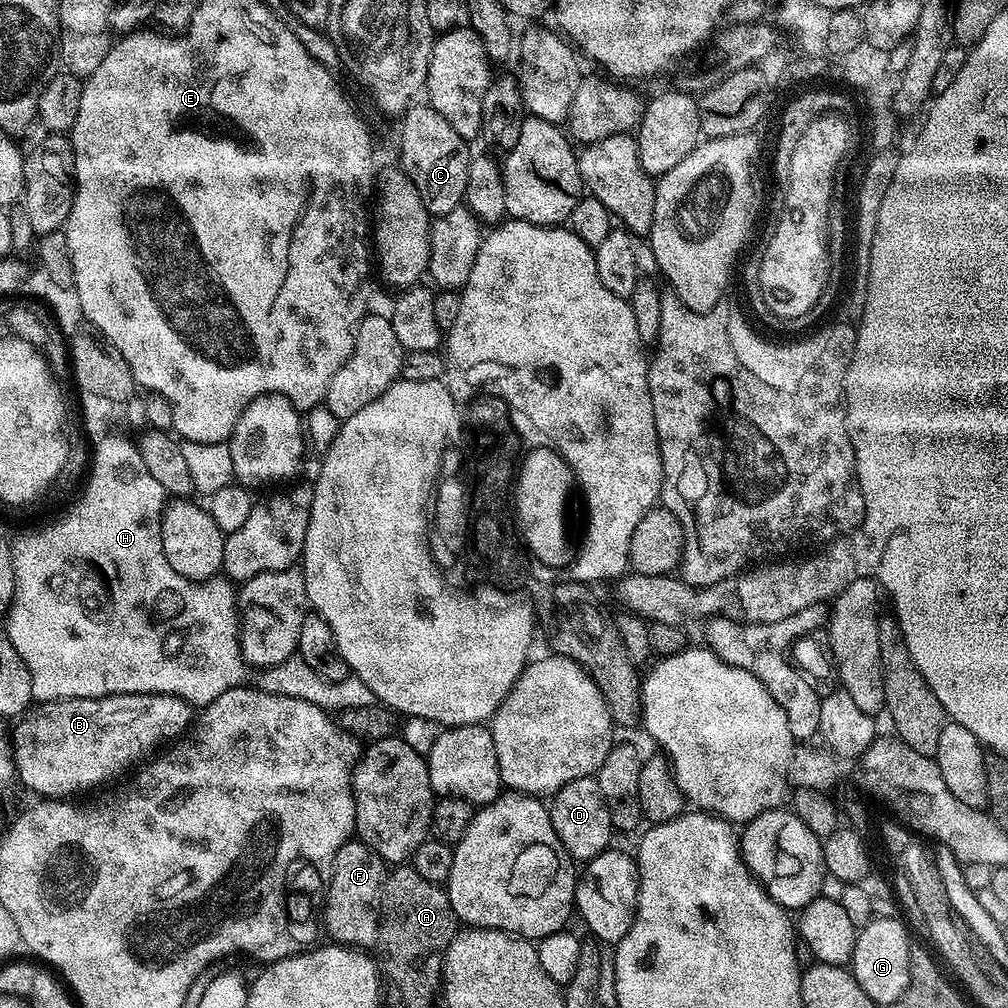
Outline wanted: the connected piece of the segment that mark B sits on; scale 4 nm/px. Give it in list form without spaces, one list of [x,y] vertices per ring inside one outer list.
[[[139,692],[138,694],[124,694],[122,696],[100,696],[97,700],[53,700],[44,702],[39,705],[40,708],[29,711],[27,715],[19,721],[20,724],[14,728],[12,736],[12,758],[16,761],[16,776],[26,787],[32,792],[37,792],[40,798],[63,798],[69,791],[74,788],[81,788],[86,784],[92,784],[92,781],[100,780],[101,777],[108,776],[108,773],[114,772],[120,768],[121,764],[126,764],[128,760],[132,760],[133,756],[139,756],[144,749],[159,749],[161,746],[167,745],[169,742],[175,741],[177,738],[187,733],[190,725],[194,720],[193,705],[186,703],[182,698],[177,696],[167,696],[161,692]]]

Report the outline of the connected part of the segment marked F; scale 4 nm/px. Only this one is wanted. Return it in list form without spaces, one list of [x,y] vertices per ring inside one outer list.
[[[353,838],[344,844],[332,862],[332,877],[324,896],[322,924],[335,943],[357,950],[372,950],[380,933],[380,903],[384,893],[386,865],[374,850]]]

